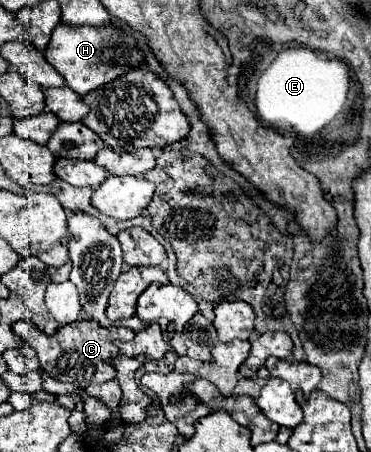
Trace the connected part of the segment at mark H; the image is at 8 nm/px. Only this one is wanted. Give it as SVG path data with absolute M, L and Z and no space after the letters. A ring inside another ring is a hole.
M59 23L45 49L45 59L63 75L65 85L81 97L131 69L143 67L143 51L137 47L135 31L115 23L107 27L63 27Z

